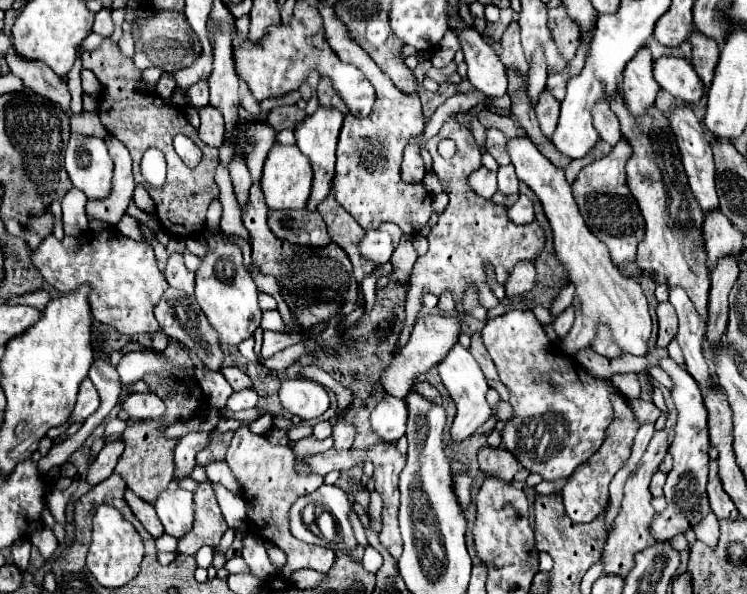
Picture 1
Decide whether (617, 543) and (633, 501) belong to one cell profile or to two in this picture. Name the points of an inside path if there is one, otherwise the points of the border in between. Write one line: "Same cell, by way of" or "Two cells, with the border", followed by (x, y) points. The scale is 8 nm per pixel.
Same cell, by way of (629, 522)

